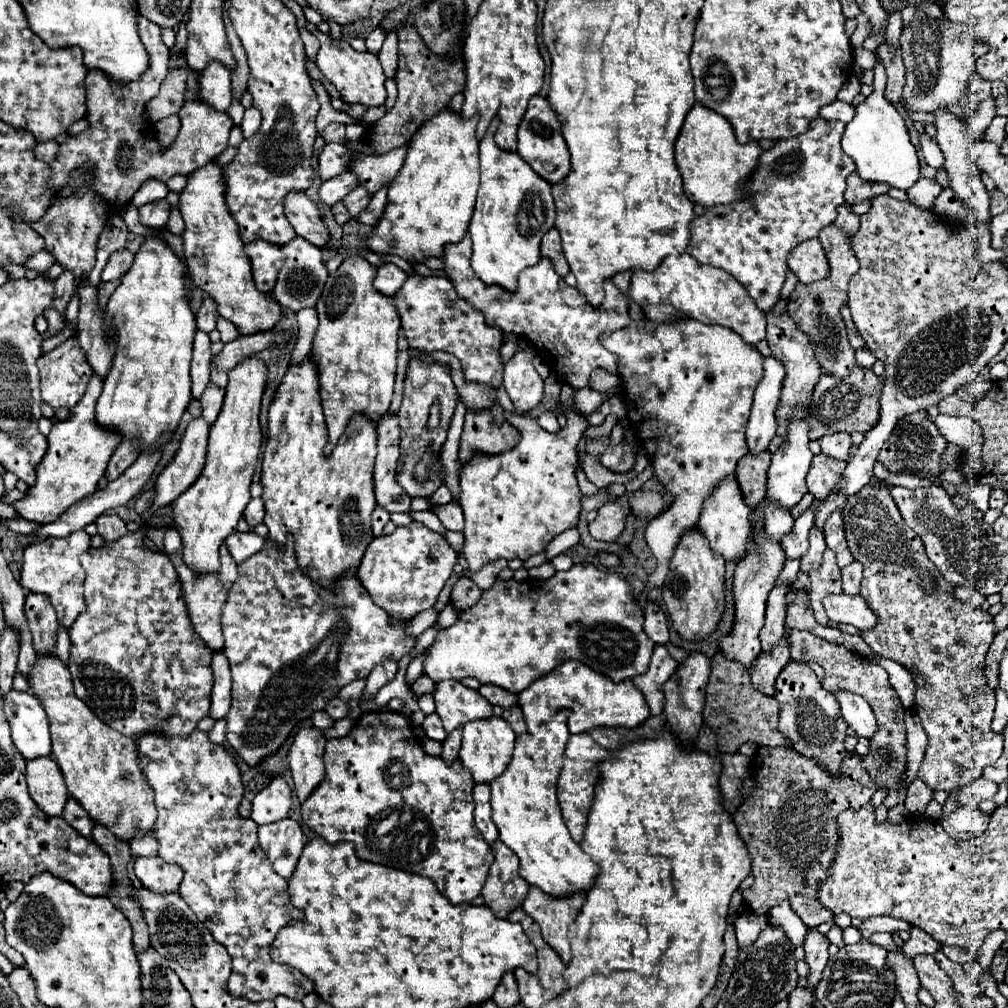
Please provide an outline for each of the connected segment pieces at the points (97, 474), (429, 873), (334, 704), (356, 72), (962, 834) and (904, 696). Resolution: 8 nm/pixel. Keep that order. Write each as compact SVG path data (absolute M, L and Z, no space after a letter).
M94 376L82 400L72 408L68 420L56 422L54 428L50 430L48 450L36 468L36 484L28 488L22 500L12 504L22 518L40 524L54 522L62 512L66 512L66 508L96 492L96 484L104 476L106 464L114 454L114 448L118 448L118 444L122 442L120 438L116 438L112 430L102 428L100 424L94 422L94 408L100 390L102 390L102 378Z
M370 712L360 718L348 736L326 742L324 764L324 780L302 804L302 820L312 832L330 844L352 842L360 860L430 878L438 892L454 904L472 902L480 896L494 852L474 826L474 780L460 760L446 766L442 758L428 756L410 728L410 720L402 714Z
M334 698L330 700L330 704L326 706L326 712L334 718L334 720L340 720L340 718L346 718L346 712L348 712L348 704L342 700L342 698Z
M326 34L318 36L318 40L322 46L316 56L316 66L336 86L336 90L340 92L340 98L346 104L362 104L366 108L382 106L386 100L386 88L384 88L386 76L384 76L378 56L370 56L366 52L362 52L362 54L354 52L354 48L350 48L350 44L346 40L342 40L342 44L338 44L338 48L330 48L330 40L326 40Z
M966 804L956 808L952 814L942 818L940 822L946 834L952 836L954 840L972 840L986 830L990 816L984 814L978 806Z
M876 656L876 662L878 662L878 666L882 666L888 672L890 684L894 686L894 690L896 690L898 698L902 700L904 708L912 708L912 704L914 704L914 698L912 696L914 696L914 690L916 688L914 688L914 680L912 680L910 672L906 672L894 660L882 660L880 656Z

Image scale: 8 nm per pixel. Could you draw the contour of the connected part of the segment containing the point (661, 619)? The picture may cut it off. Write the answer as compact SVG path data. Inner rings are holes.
M648 602L646 610L644 610L644 632L646 636L650 636L650 640L654 644L668 644L668 622L666 622L666 614L662 612L662 608L654 602Z

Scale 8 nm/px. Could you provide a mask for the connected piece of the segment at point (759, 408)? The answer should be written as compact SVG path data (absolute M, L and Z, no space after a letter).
M772 356L764 358L764 376L756 388L752 414L746 430L746 444L750 454L760 454L768 448L770 440L776 436L774 410L778 406L778 396L782 390L782 364Z

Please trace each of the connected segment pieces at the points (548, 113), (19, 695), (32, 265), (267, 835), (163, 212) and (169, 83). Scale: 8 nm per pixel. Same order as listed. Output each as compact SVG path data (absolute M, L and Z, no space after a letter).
M532 96L530 98L528 110L526 110L526 114L520 122L520 128L518 128L518 150L516 152L522 156L522 160L526 160L532 166L532 170L540 178L544 178L550 184L556 184L564 176L568 176L568 172L570 172L568 146L562 138L558 116L552 112L546 98L542 98L542 96Z
M12 690L4 698L4 712L12 728L12 740L24 760L48 756L52 752L48 718L36 696Z
M40 250L38 254L34 254L34 256L30 256L30 258L26 260L24 268L36 270L36 272L44 272L44 270L48 270L52 264L54 264L54 258L50 256L50 252L46 252L46 250Z
M284 818L280 822L258 828L258 842L266 852L266 856L270 858L272 868L282 878L288 880L294 874L302 848L306 846L308 840L302 834L302 828L298 822Z
M166 200L150 202L150 204L144 204L144 206L140 208L140 220L142 220L142 224L146 224L146 226L152 226L152 228L162 230L162 228L168 224L170 210L172 210L172 206L170 206Z
M176 68L168 72L166 80L160 86L158 96L154 96L146 106L146 118L152 124L180 112L186 94L186 76L186 68Z

